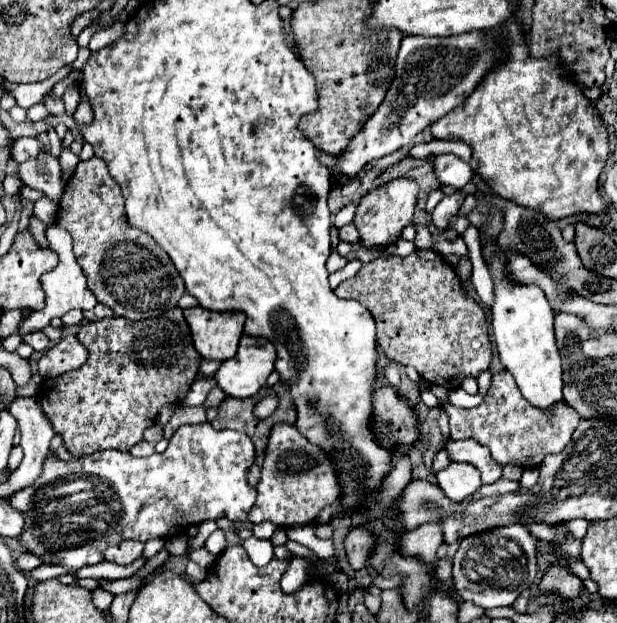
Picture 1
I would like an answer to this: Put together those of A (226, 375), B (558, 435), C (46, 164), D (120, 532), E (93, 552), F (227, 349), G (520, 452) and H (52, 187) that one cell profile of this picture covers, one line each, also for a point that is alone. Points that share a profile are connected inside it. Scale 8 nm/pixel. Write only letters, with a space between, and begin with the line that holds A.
A
B G
C H
D E
F

